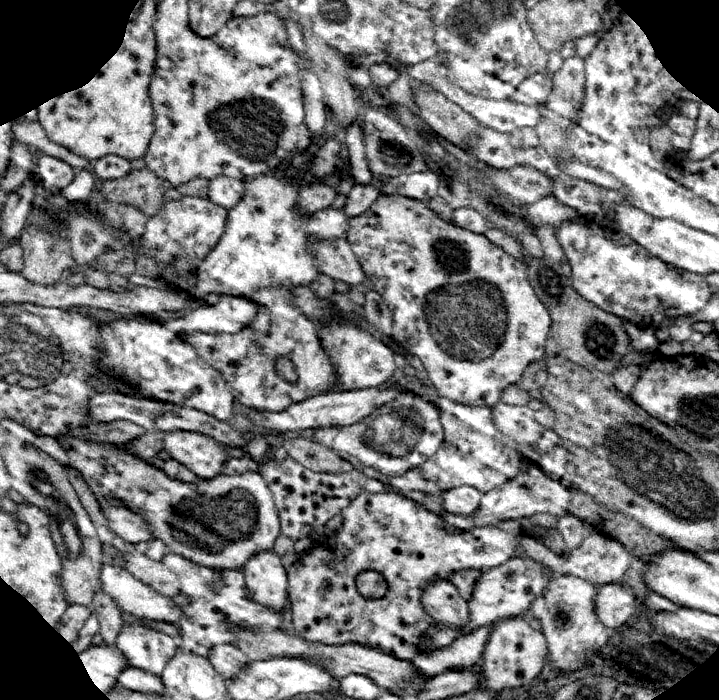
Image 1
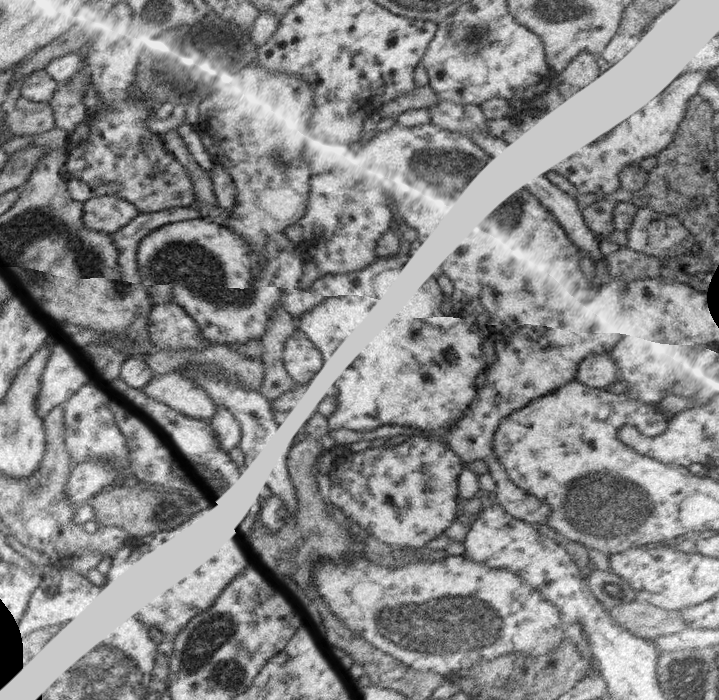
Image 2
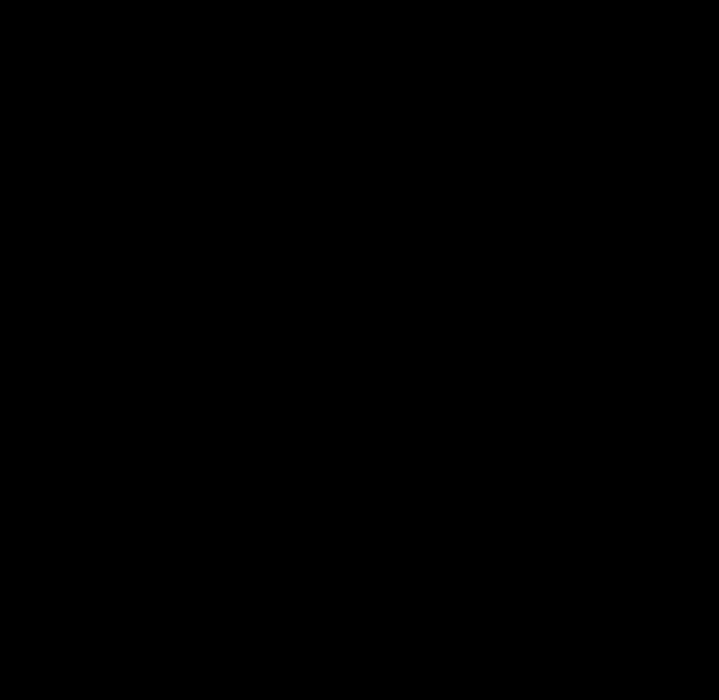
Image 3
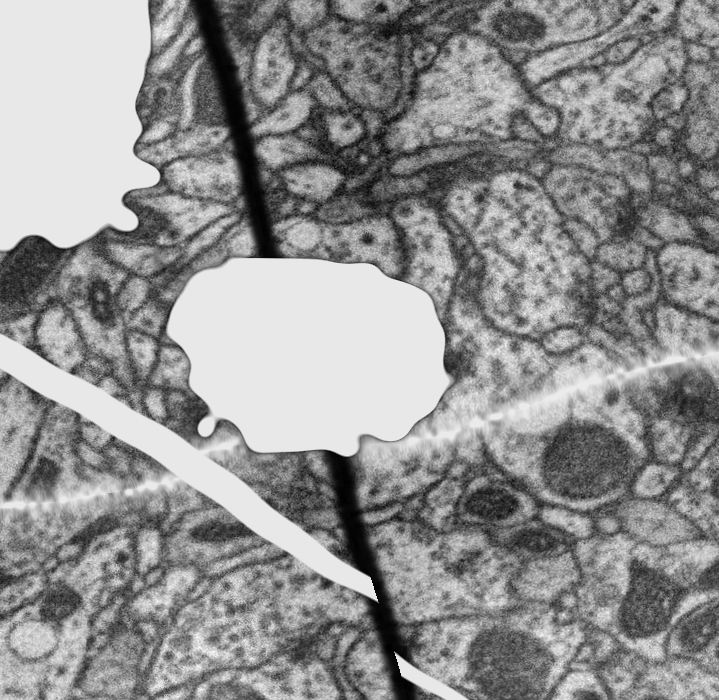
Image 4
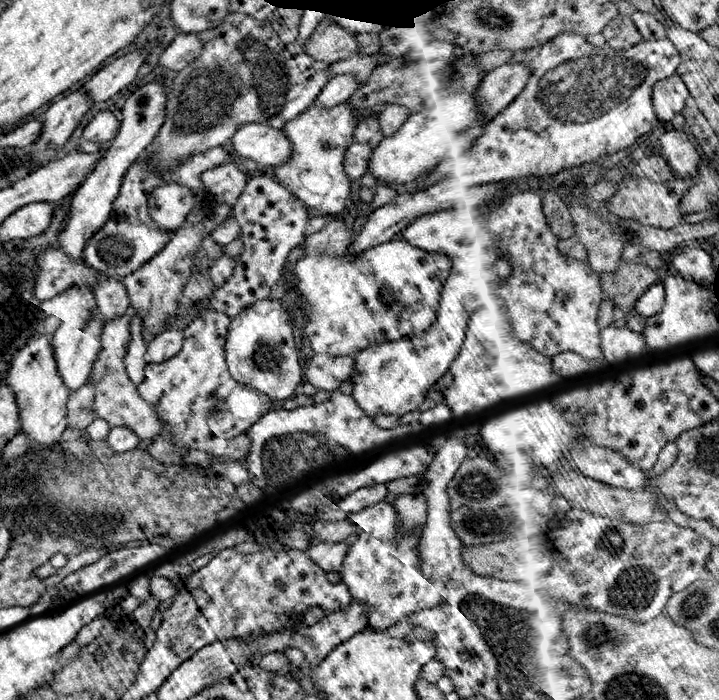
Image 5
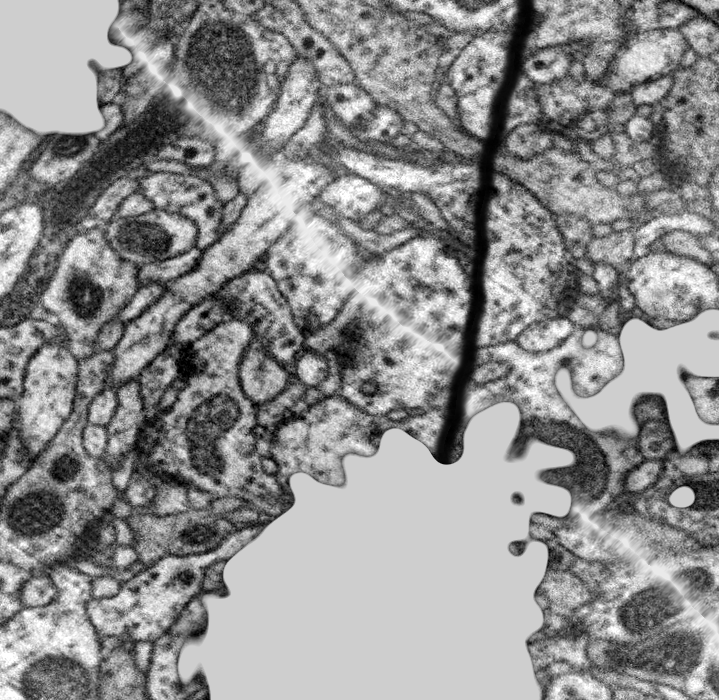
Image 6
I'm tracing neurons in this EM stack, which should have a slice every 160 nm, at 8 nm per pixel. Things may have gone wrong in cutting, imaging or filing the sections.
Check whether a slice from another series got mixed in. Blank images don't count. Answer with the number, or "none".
none

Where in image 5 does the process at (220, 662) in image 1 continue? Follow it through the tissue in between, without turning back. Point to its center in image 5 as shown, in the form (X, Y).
(184, 48)

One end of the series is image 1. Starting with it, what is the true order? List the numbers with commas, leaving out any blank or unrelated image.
1, 5, 4, 6, 2

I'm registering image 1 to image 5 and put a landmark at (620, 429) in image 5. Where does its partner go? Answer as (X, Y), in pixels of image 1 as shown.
(255, 66)

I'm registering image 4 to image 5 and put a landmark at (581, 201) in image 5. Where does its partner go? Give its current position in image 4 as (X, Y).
(581, 192)

